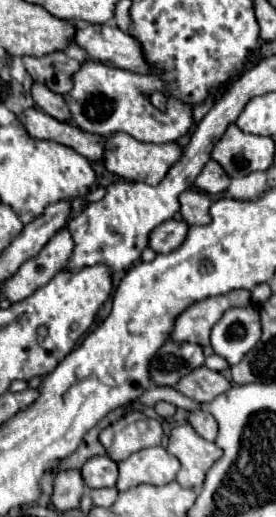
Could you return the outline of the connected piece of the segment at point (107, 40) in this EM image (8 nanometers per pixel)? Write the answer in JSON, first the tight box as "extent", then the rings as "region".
{"extent":[74,25,154,73],"region":[[[78,25],[74,43],[84,47],[90,59],[110,67],[120,67],[136,73],[154,71],[142,59],[142,47],[130,33],[120,31],[116,25]]]}

